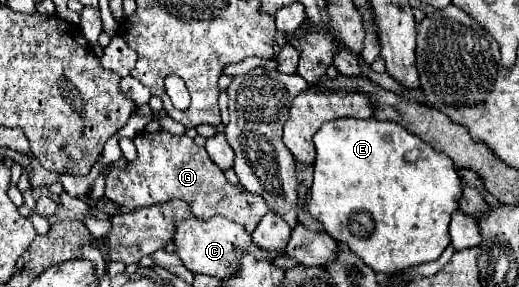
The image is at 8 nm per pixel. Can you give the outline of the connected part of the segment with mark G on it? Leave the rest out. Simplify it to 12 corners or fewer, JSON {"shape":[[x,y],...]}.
{"shape":[[135,136],[105,178],[119,214],[179,198],[247,232],[269,212],[189,136]]}

